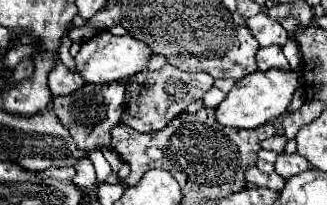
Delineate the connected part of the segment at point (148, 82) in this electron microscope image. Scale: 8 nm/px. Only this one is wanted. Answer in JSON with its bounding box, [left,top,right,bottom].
[121,64,213,132]

